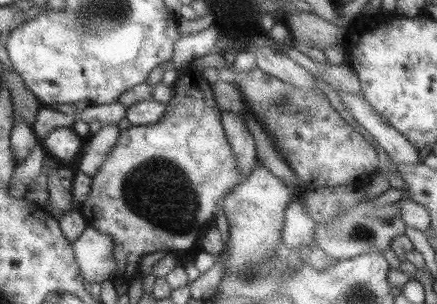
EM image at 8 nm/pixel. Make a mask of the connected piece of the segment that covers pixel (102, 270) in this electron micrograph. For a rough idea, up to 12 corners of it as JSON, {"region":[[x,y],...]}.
{"region":[[87,226],[71,243],[87,283],[118,274],[109,234]]}

